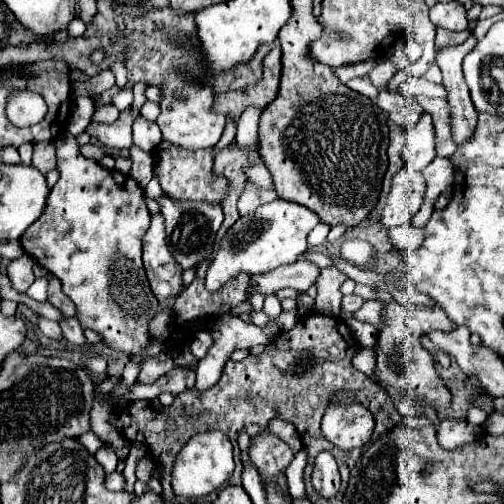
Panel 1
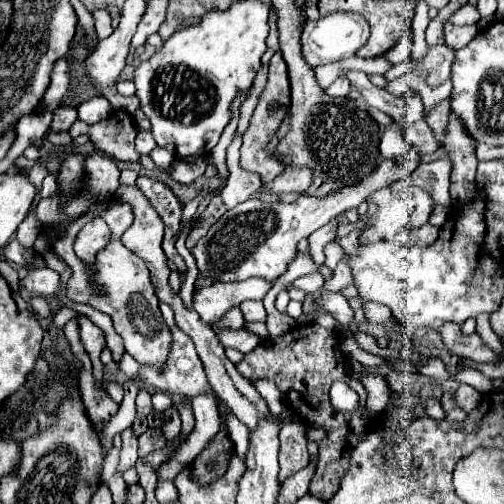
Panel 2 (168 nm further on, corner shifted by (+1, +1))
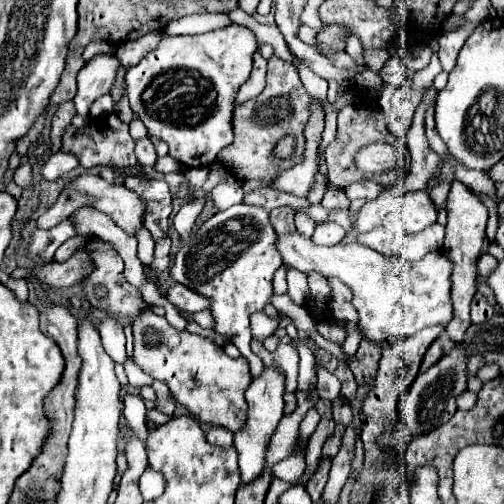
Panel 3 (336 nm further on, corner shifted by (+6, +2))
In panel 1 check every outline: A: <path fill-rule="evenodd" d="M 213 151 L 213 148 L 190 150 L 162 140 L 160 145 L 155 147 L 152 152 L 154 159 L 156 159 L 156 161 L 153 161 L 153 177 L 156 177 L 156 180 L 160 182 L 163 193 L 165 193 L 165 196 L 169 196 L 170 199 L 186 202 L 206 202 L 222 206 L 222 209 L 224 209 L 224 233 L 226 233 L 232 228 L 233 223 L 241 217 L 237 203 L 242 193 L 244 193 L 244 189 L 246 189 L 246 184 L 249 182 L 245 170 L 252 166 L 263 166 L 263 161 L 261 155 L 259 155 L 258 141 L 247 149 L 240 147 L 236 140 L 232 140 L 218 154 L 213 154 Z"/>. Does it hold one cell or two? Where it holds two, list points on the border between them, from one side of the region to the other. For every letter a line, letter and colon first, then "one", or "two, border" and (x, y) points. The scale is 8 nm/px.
A: two, border (215, 154), (213, 170), (225, 176), (229, 184), (226, 198), (221, 203), (222, 205)

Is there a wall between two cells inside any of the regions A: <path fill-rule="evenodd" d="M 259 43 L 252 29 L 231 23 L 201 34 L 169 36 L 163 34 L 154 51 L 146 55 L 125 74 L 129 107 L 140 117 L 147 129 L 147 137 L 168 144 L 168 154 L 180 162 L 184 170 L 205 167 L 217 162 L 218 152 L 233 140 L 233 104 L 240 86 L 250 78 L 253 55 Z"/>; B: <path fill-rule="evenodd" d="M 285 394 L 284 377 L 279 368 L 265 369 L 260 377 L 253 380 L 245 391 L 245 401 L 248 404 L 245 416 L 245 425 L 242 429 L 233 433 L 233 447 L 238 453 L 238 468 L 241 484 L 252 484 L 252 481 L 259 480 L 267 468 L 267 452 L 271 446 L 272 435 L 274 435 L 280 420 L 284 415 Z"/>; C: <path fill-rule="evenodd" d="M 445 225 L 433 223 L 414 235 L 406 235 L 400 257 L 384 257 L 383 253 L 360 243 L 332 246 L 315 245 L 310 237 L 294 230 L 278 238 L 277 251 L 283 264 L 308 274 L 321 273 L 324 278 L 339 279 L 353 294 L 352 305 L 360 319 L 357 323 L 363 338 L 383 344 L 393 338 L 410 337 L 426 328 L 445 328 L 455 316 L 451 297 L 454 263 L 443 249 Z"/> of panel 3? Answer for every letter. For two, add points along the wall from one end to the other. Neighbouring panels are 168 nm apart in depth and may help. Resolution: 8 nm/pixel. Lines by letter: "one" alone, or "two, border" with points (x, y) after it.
A: one
B: one
C: two, border (442, 248), (433, 249), (416, 260), (403, 259)

